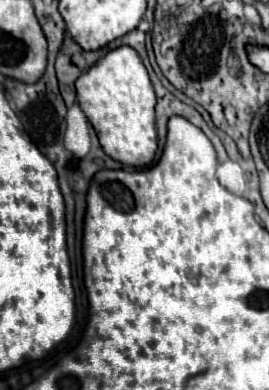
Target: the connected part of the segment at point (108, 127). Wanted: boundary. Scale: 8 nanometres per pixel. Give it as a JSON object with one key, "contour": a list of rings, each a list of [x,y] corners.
{"contour":[[[119,46],[115,50],[109,50],[99,62],[95,62],[87,72],[77,78],[75,90],[77,104],[97,132],[99,144],[107,156],[121,164],[137,168],[151,164],[157,152],[153,112],[157,98],[149,82],[147,70],[139,54],[131,46]]]}

